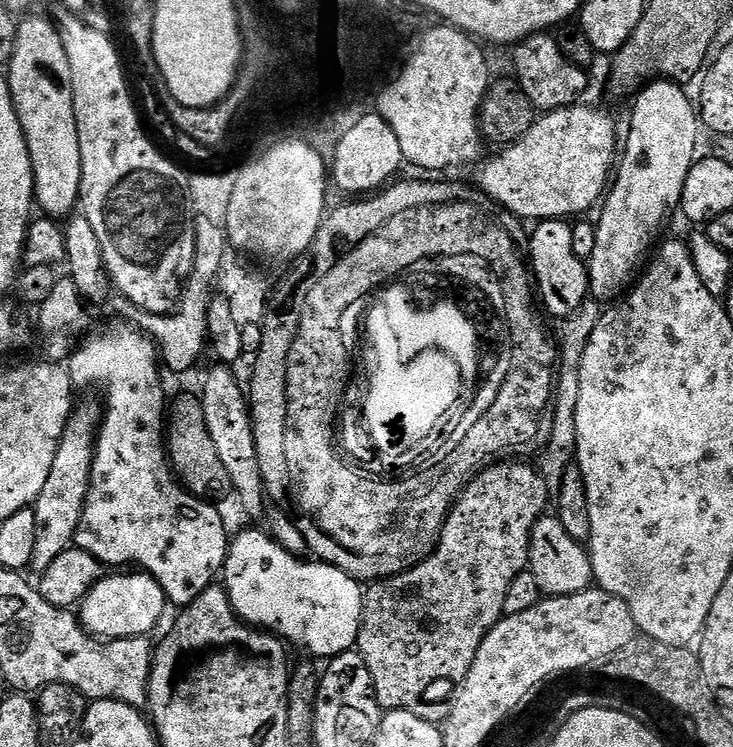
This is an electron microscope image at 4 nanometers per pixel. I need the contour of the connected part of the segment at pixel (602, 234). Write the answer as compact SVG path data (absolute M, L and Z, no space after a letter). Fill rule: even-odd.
M669 80L651 81L635 95L634 99L636 100L632 108L626 150L624 152L623 149L616 170L617 176L613 179L612 187L607 191L601 205L602 212L600 218L596 220L594 252L586 264L589 295L598 302L619 299L625 293L626 287L635 281L645 263L644 258L661 230L664 220L669 216L670 210L674 212L679 209L686 178L698 154L696 153L698 130L700 131L698 110L693 99L685 94L681 85Z

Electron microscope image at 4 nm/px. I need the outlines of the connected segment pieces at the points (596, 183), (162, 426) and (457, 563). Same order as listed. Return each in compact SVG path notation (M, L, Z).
M577 102L569 108L543 113L521 140L509 143L505 152L498 153L493 160L485 159L479 165L481 168L476 172L475 183L489 201L497 200L504 212L513 212L525 222L576 218L588 214L592 207L596 208L601 203L618 160L616 124L611 114L603 110L600 106Z
M117 323L117 328L112 328L109 332L102 336L89 335L84 345L80 349L78 347L71 353L70 359L67 361L66 367L72 374L73 385L80 384L101 384L104 392L108 395L108 404L104 408L104 420L100 424L100 437L96 439L96 453L94 454L94 466L92 467L92 485L88 491L88 501L84 507L82 514L82 522L80 529L76 535L76 544L84 551L88 551L94 558L101 561L105 566L111 564L141 564L141 569L147 570L154 579L164 588L164 595L169 601L172 600L179 606L187 606L197 600L203 592L213 587L212 580L221 575L224 567L224 559L228 556L228 546L230 537L226 530L223 529L222 519L219 518L219 510L215 503L209 502L207 499L192 495L183 483L178 479L169 459L166 447L166 399L162 390L162 382L160 381L161 365L158 363L158 347L155 340L148 333L137 330L131 323Z
M495 464L485 467L467 481L452 505L432 555L421 564L392 574L389 580L367 585L358 651L370 670L376 701L381 709L414 710L423 720L435 721L439 706L420 704L428 688L443 680L459 682L466 678L470 666L474 666L478 646L482 646L486 634L490 634L492 627L504 616L510 582L528 568L532 531L541 516L549 511L550 493L533 465L531 468L528 464Z

